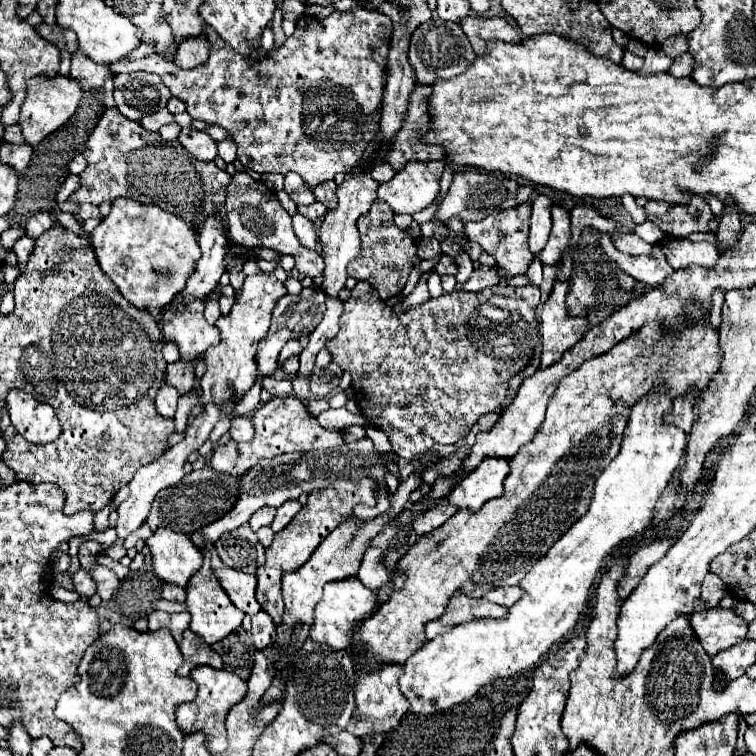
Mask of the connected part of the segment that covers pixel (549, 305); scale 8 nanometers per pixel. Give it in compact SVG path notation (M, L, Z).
M556 283L542 309L542 363L540 369L560 361L566 349L582 339L588 331L586 317L570 317L566 311L568 283Z

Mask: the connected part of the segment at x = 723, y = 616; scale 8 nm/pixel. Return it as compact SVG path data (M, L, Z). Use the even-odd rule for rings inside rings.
M716 607L708 611L696 611L690 615L690 621L696 639L710 657L744 641L748 631L748 625L734 613L734 609Z

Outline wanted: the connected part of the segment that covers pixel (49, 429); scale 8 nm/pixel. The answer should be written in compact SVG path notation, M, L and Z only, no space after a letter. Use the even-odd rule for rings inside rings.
M10 391L6 397L8 413L16 431L32 443L50 443L60 435L60 423L50 405L38 403L24 391Z

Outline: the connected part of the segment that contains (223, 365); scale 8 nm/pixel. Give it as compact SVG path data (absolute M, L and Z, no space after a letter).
M270 273L246 277L242 293L236 297L232 311L216 321L216 327L222 335L220 345L210 347L202 357L206 363L206 373L200 377L202 405L214 401L218 407L224 407L230 401L240 401L250 391L258 375L256 345L266 337L272 309L276 307L276 301L284 295L284 285Z

